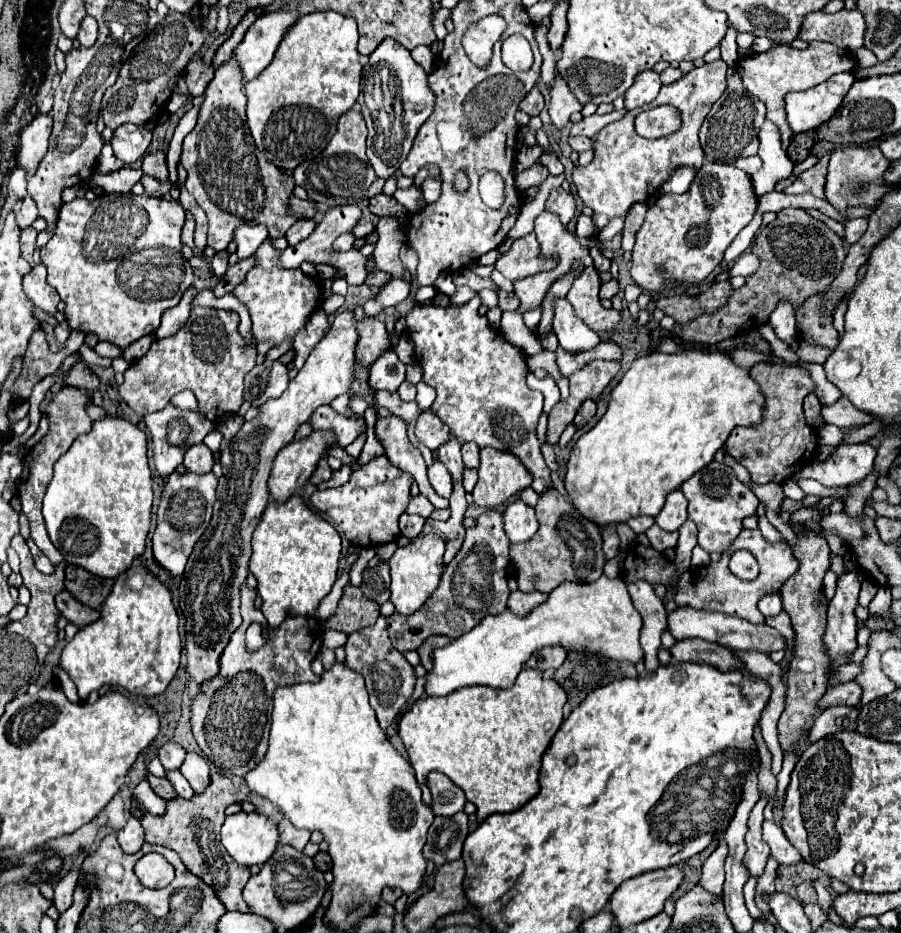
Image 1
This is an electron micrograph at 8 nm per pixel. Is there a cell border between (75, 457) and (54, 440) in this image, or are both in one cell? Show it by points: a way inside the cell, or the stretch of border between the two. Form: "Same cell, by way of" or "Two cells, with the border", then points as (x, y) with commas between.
Two cells, with the border (43, 501), (48, 484), (53, 478), (53, 467), (56, 460), (70, 449), (72, 442), (78, 436), (91, 430), (93, 422)

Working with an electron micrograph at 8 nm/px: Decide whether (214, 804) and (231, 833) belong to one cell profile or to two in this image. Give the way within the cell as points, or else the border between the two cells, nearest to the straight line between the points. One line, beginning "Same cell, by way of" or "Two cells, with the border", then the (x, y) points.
Two cells, with the border (225, 816), (225, 822), (220, 832), (221, 843), (224, 845), (227, 853), (240, 866), (250, 869)

